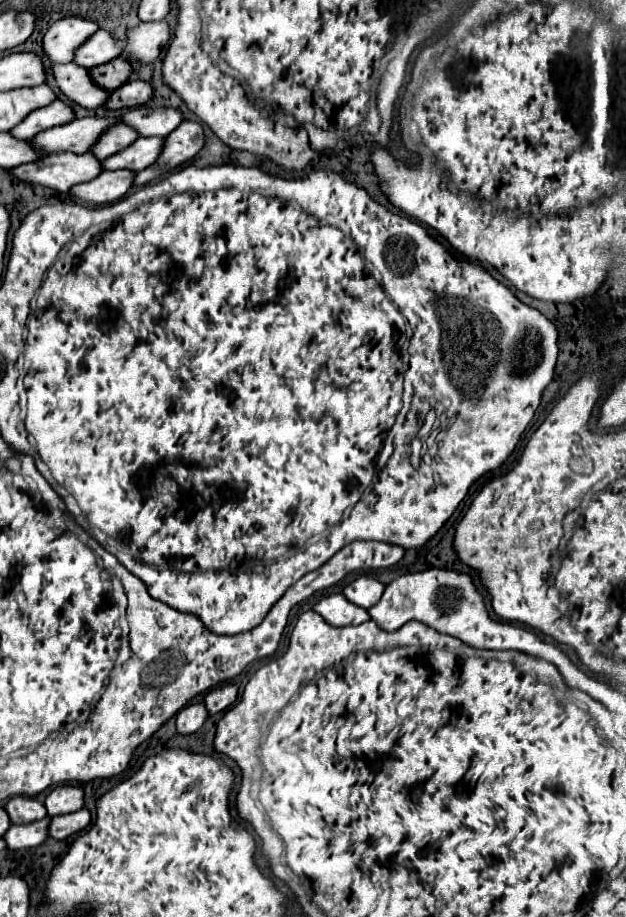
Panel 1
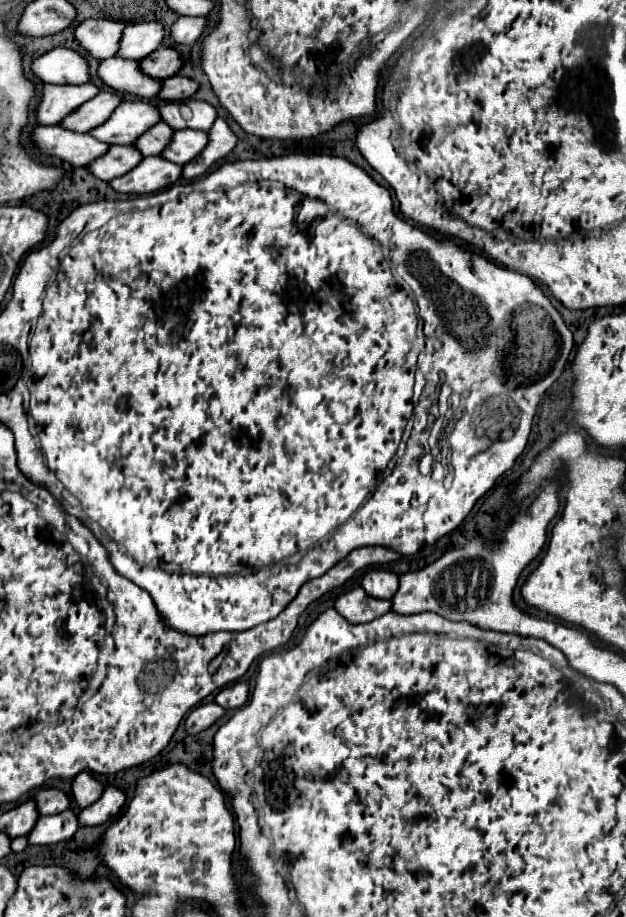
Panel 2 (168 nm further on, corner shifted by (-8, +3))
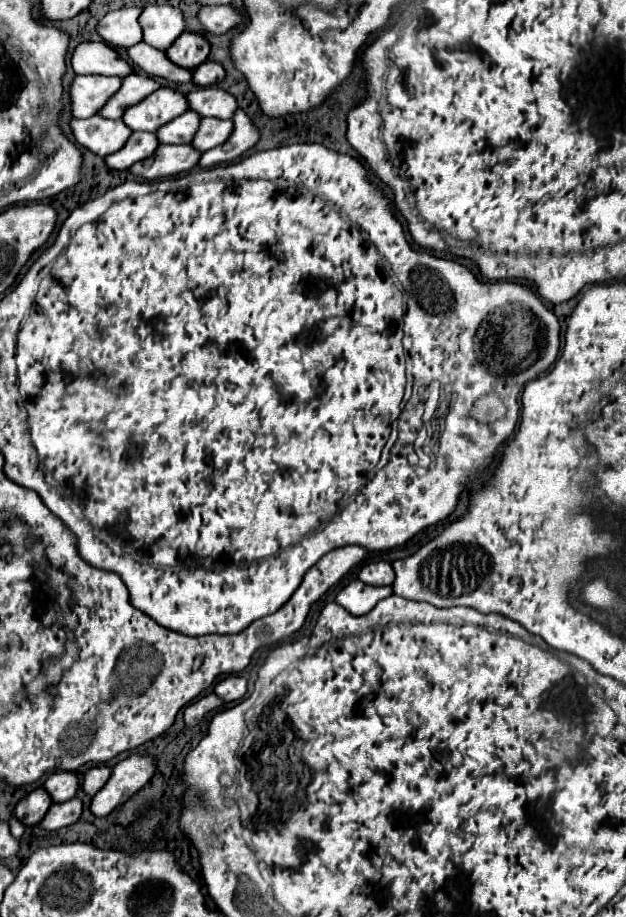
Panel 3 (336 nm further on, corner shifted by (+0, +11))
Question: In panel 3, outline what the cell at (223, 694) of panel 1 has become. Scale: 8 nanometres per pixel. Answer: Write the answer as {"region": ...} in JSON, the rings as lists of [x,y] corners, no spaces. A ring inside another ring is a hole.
{"region":[[[227,676],[219,684],[215,684],[215,694],[225,702],[235,702],[243,698],[247,692],[247,680],[243,676]]]}

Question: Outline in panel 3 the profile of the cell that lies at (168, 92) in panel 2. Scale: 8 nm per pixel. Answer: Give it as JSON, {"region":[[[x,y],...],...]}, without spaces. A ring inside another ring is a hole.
{"region":[[[203,62],[203,64],[199,64],[197,68],[191,70],[191,74],[193,74],[191,82],[195,86],[209,86],[209,84],[215,84],[217,80],[221,80],[225,76],[223,68],[219,64],[215,64],[215,62]]]}

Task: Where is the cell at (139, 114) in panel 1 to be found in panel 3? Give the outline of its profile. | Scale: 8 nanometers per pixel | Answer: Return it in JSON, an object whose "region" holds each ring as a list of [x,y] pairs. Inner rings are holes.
{"region":[[[205,86],[199,90],[189,92],[187,96],[189,110],[197,112],[199,116],[213,116],[213,118],[231,118],[233,110],[237,108],[237,102],[231,94],[217,86]]]}

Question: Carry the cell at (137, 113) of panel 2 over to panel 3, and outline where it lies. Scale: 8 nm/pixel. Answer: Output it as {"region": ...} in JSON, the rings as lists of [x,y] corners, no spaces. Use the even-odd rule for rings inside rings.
{"region":[[[159,88],[141,102],[129,106],[123,112],[123,122],[129,126],[133,132],[145,130],[145,132],[155,132],[157,126],[163,126],[165,122],[177,118],[187,110],[185,106],[185,96],[171,90],[171,88]]]}

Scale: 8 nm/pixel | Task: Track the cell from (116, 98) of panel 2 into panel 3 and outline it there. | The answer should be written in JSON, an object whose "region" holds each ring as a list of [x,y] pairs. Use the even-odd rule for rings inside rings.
{"region":[[[129,74],[129,76],[123,78],[121,88],[105,102],[105,106],[97,114],[103,116],[103,118],[117,120],[117,118],[121,118],[125,108],[129,108],[133,102],[139,102],[143,96],[149,96],[159,86],[161,84],[153,78],[139,76],[139,74]]]}

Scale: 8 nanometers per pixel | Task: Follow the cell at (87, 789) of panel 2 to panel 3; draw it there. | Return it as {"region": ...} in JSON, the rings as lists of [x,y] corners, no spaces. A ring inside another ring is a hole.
{"region":[[[97,766],[97,768],[87,770],[83,774],[83,782],[81,782],[83,792],[89,796],[97,794],[97,790],[101,790],[101,786],[107,782],[109,774],[111,774],[111,768],[107,768],[107,766]]]}

